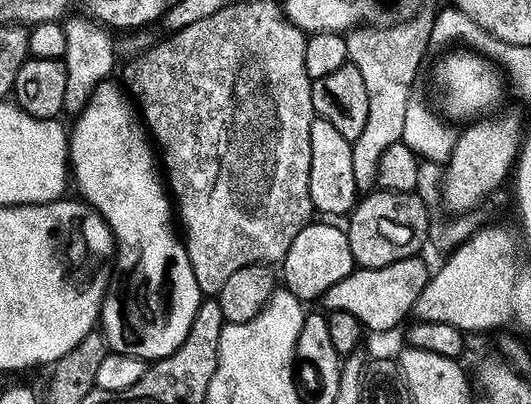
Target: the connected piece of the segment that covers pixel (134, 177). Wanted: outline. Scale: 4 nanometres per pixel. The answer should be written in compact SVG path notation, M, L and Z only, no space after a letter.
M112 78L103 80L94 90L94 94L90 94L88 105L75 117L73 124L76 125L70 128L68 138L70 176L74 184L76 180L76 188L81 192L79 195L83 203L89 204L108 223L112 231L114 267L108 281L104 304L100 307L99 318L108 347L118 354L155 362L174 354L174 350L182 346L186 334L190 334L194 314L198 314L202 293L198 290L194 266L190 266L184 241L178 232L176 237L176 232L172 229L174 208L158 167L157 153L146 135L145 125L129 93L121 85L120 89L114 81Z

